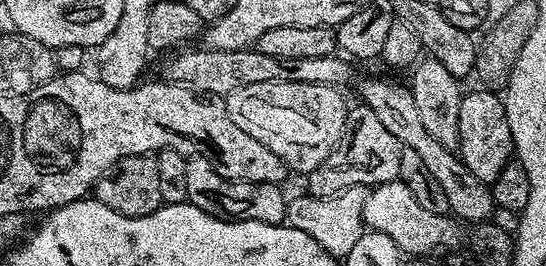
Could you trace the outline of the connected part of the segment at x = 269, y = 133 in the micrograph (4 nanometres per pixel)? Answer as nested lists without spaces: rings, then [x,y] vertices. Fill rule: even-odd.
[[[280,81],[244,85],[244,89],[225,96],[225,101],[228,117],[232,117],[248,137],[256,137],[260,145],[268,145],[291,172],[309,173],[322,164],[344,133],[348,102],[342,93],[339,88],[319,83]]]

